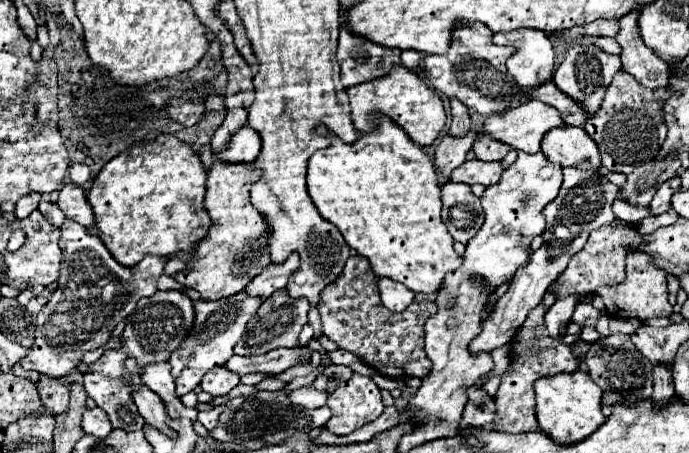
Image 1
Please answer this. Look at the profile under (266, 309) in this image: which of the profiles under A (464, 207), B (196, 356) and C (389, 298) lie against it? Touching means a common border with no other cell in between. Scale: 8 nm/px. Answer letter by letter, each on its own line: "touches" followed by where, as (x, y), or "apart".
A: apart
B: touches (246, 326)
C: apart

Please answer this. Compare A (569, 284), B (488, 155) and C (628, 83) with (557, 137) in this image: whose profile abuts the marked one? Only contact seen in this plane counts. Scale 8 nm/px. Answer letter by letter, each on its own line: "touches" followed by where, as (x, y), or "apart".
A: apart
B: apart
C: touches (594, 143)

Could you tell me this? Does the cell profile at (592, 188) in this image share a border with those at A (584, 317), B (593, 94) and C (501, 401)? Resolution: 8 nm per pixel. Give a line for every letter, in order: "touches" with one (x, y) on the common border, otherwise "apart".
A: apart
B: apart
C: touches (528, 313)

